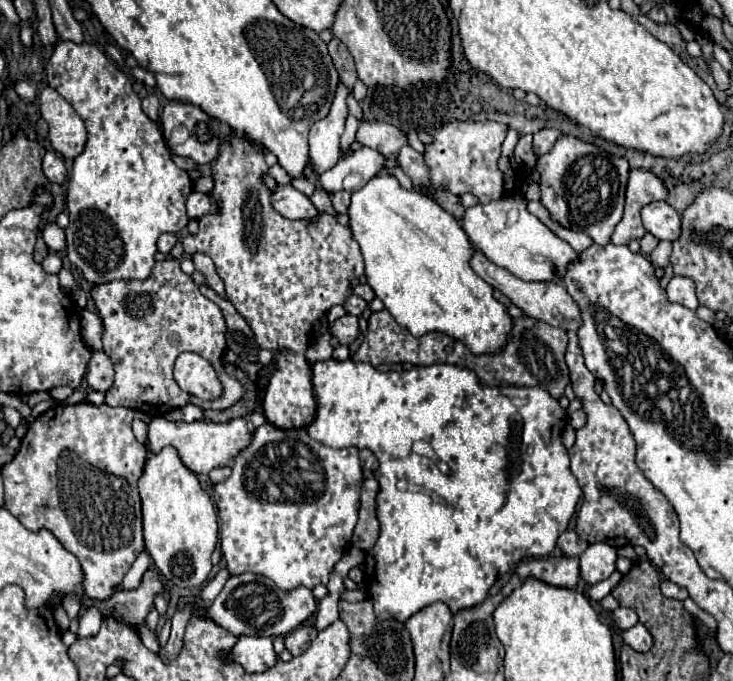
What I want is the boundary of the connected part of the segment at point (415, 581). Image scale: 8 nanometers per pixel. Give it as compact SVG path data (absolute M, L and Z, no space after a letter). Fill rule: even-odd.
M327 359L327 361L317 361L313 363L313 389L315 389L315 401L317 401L317 415L315 421L307 427L307 433L329 447L357 447L357 449L371 449L373 455L379 459L379 497L377 497L377 517L381 523L381 535L377 545L367 551L365 559L365 585L369 599L373 601L375 615L379 619L397 619L397 621L407 621L413 613L419 609L443 601L451 607L453 613L459 609L477 605L479 601L485 599L489 587L495 583L495 579L503 573L511 571L511 565L515 561L521 561L525 557L543 557L549 555L555 549L559 533L563 533L569 525L569 519L575 513L575 507L581 497L581 489L577 485L575 475L569 469L569 455L567 449L563 447L561 433L567 425L567 416L572 412L582 408L582 403L575 398L570 401L567 409L559 405L559 401L545 389L545 387L511 387L511 395L507 387L489 387L485 385L475 371L467 367L457 367L457 365L427 365L427 367L413 367L411 371L387 371L379 373L375 367L367 363L353 363L353 361L337 361L337 359ZM513 397L519 397L519 407L515 405ZM415 441L427 441L437 457L449 467L449 475L445 475L439 465L427 457L421 457L413 453L413 443ZM397 481L407 481L409 489L399 491Z

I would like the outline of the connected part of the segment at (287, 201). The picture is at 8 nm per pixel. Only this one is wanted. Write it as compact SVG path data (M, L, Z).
M279 185L279 189L273 193L273 207L283 217L293 219L293 221L299 219L299 221L315 223L321 215L321 211L309 201L309 197L305 197L301 191L293 189L291 185L287 187Z

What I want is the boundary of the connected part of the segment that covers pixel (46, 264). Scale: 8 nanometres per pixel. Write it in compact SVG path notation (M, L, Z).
M49 253L45 259L43 259L43 269L47 273L59 273L61 271L61 257L57 253Z

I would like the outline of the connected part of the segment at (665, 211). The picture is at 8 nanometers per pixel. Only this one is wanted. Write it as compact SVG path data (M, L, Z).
M655 201L641 211L643 227L657 239L675 241L681 237L681 217L665 201Z

